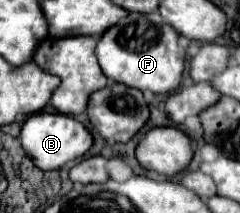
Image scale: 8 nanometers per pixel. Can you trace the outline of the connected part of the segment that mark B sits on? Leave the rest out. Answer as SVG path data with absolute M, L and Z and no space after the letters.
M35 113L31 115L21 129L21 145L25 149L25 153L33 159L33 163L39 169L59 169L65 163L85 155L89 151L89 147L93 145L93 137L91 133L83 127L83 123L75 121L69 115L61 115L61 113Z

